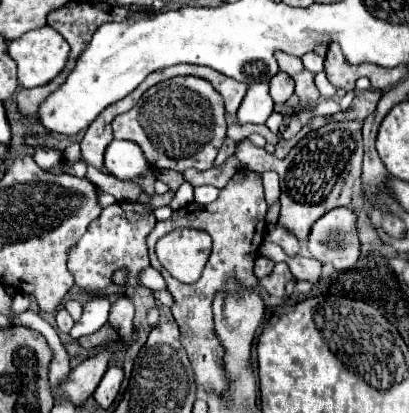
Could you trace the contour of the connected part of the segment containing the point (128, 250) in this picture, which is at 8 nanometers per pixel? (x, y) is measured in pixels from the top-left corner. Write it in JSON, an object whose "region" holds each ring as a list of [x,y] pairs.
{"region":[[[117,201],[101,211],[101,215],[89,225],[87,233],[79,239],[77,247],[69,251],[69,271],[75,277],[75,283],[83,289],[101,291],[107,285],[111,285],[111,277],[115,269],[129,267],[129,287],[137,287],[137,271],[141,267],[149,265],[147,257],[147,235],[155,227],[155,215],[153,211],[145,209],[139,203],[129,201]]]}

